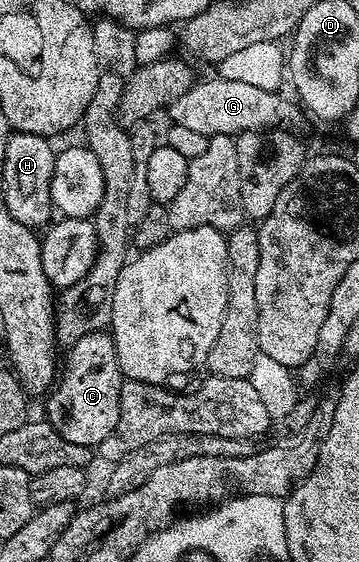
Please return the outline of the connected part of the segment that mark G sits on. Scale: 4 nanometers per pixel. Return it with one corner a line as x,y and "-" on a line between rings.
217,75
211,81
199,80
180,99
168,107
170,121
183,125
192,131
207,135
228,133
237,135
250,129
277,129
279,127
298,127
302,121
303,110
293,101
289,101
278,91
260,91
260,87
251,87
248,83
232,83

